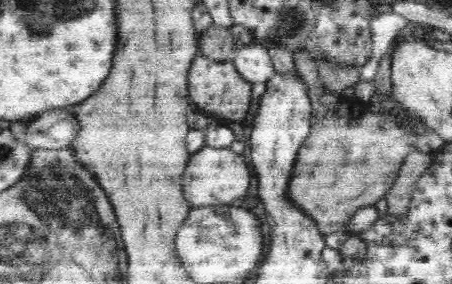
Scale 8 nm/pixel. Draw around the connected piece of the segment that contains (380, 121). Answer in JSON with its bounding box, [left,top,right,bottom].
[287,113,417,235]

